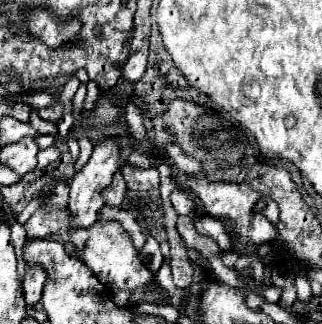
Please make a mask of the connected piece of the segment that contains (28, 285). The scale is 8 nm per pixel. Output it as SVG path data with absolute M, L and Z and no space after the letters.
M28 267L26 275L24 275L24 297L28 307L34 307L40 297L42 297L42 287L44 287L44 271L40 267Z

